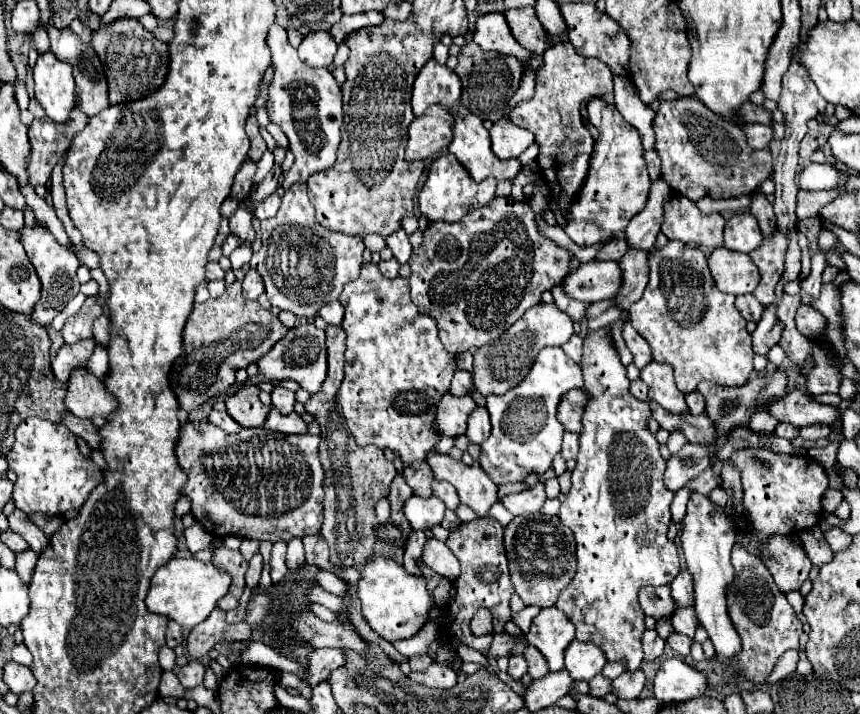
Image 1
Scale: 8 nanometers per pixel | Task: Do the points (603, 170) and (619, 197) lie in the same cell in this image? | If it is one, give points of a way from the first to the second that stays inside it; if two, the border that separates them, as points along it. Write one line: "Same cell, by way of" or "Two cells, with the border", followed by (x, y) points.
Same cell, by way of (613, 184)

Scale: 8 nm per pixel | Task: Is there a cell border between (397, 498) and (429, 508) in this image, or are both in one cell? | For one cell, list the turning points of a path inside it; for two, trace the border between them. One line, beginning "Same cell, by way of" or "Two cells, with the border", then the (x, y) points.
Two cells, with the border (412, 531), (407, 518), (403, 515), (402, 506), (414, 494)

